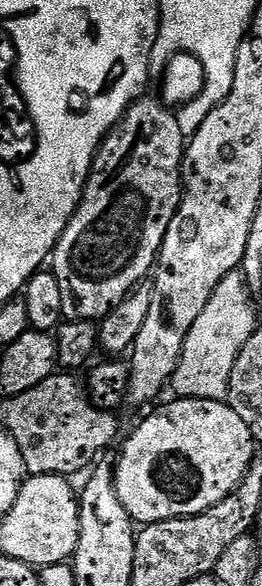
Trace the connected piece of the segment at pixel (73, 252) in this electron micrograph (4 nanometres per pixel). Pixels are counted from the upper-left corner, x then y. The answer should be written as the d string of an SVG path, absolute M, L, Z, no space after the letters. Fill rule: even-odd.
M141 97L126 109L112 132L100 143L92 172L76 206L74 217L66 225L62 237L50 256L50 270L62 288L62 313L65 320L103 321L134 288L153 274L160 258L162 241L174 221L182 198L182 172L186 136L178 125L176 111L159 98Z

